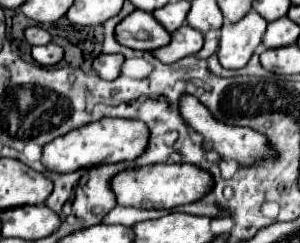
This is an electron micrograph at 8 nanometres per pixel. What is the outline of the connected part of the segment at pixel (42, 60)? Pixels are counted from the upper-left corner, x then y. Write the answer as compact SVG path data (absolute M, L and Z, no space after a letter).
M55 43L33 47L33 59L39 65L57 65L63 59L63 49Z

